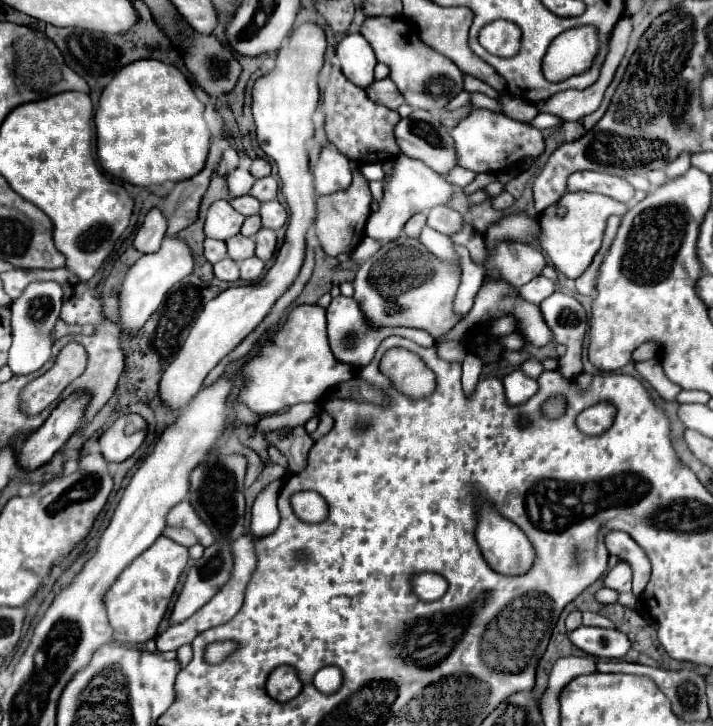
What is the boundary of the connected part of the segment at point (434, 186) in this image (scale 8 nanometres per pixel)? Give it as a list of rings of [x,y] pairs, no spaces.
[[[398,155],[392,161],[394,161],[394,167],[384,181],[384,195],[378,205],[378,211],[372,213],[366,223],[366,235],[372,239],[380,239],[382,243],[394,241],[414,213],[420,213],[420,211],[428,213],[432,207],[444,205],[454,195],[454,187],[422,161],[404,157],[404,155]]]

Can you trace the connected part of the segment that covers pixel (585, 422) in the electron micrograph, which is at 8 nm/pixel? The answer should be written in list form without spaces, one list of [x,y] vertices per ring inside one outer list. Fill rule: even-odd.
[[[600,401],[584,409],[576,417],[576,425],[586,435],[602,435],[612,427],[614,419],[616,419],[616,407],[610,401]]]

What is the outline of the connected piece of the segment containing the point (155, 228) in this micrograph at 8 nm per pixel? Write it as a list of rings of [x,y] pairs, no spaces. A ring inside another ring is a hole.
[[[154,207],[146,217],[142,227],[138,229],[134,237],[134,249],[140,253],[156,253],[160,249],[160,243],[166,233],[166,219],[162,217],[160,209]]]

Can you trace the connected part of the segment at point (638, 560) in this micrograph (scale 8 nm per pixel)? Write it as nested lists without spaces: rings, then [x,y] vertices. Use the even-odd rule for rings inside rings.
[[[622,531],[608,533],[606,535],[606,545],[608,545],[610,555],[616,555],[618,559],[626,561],[632,567],[632,573],[634,573],[632,593],[634,593],[634,597],[640,597],[644,587],[648,585],[650,571],[652,571],[648,555],[628,533],[622,533]]]

